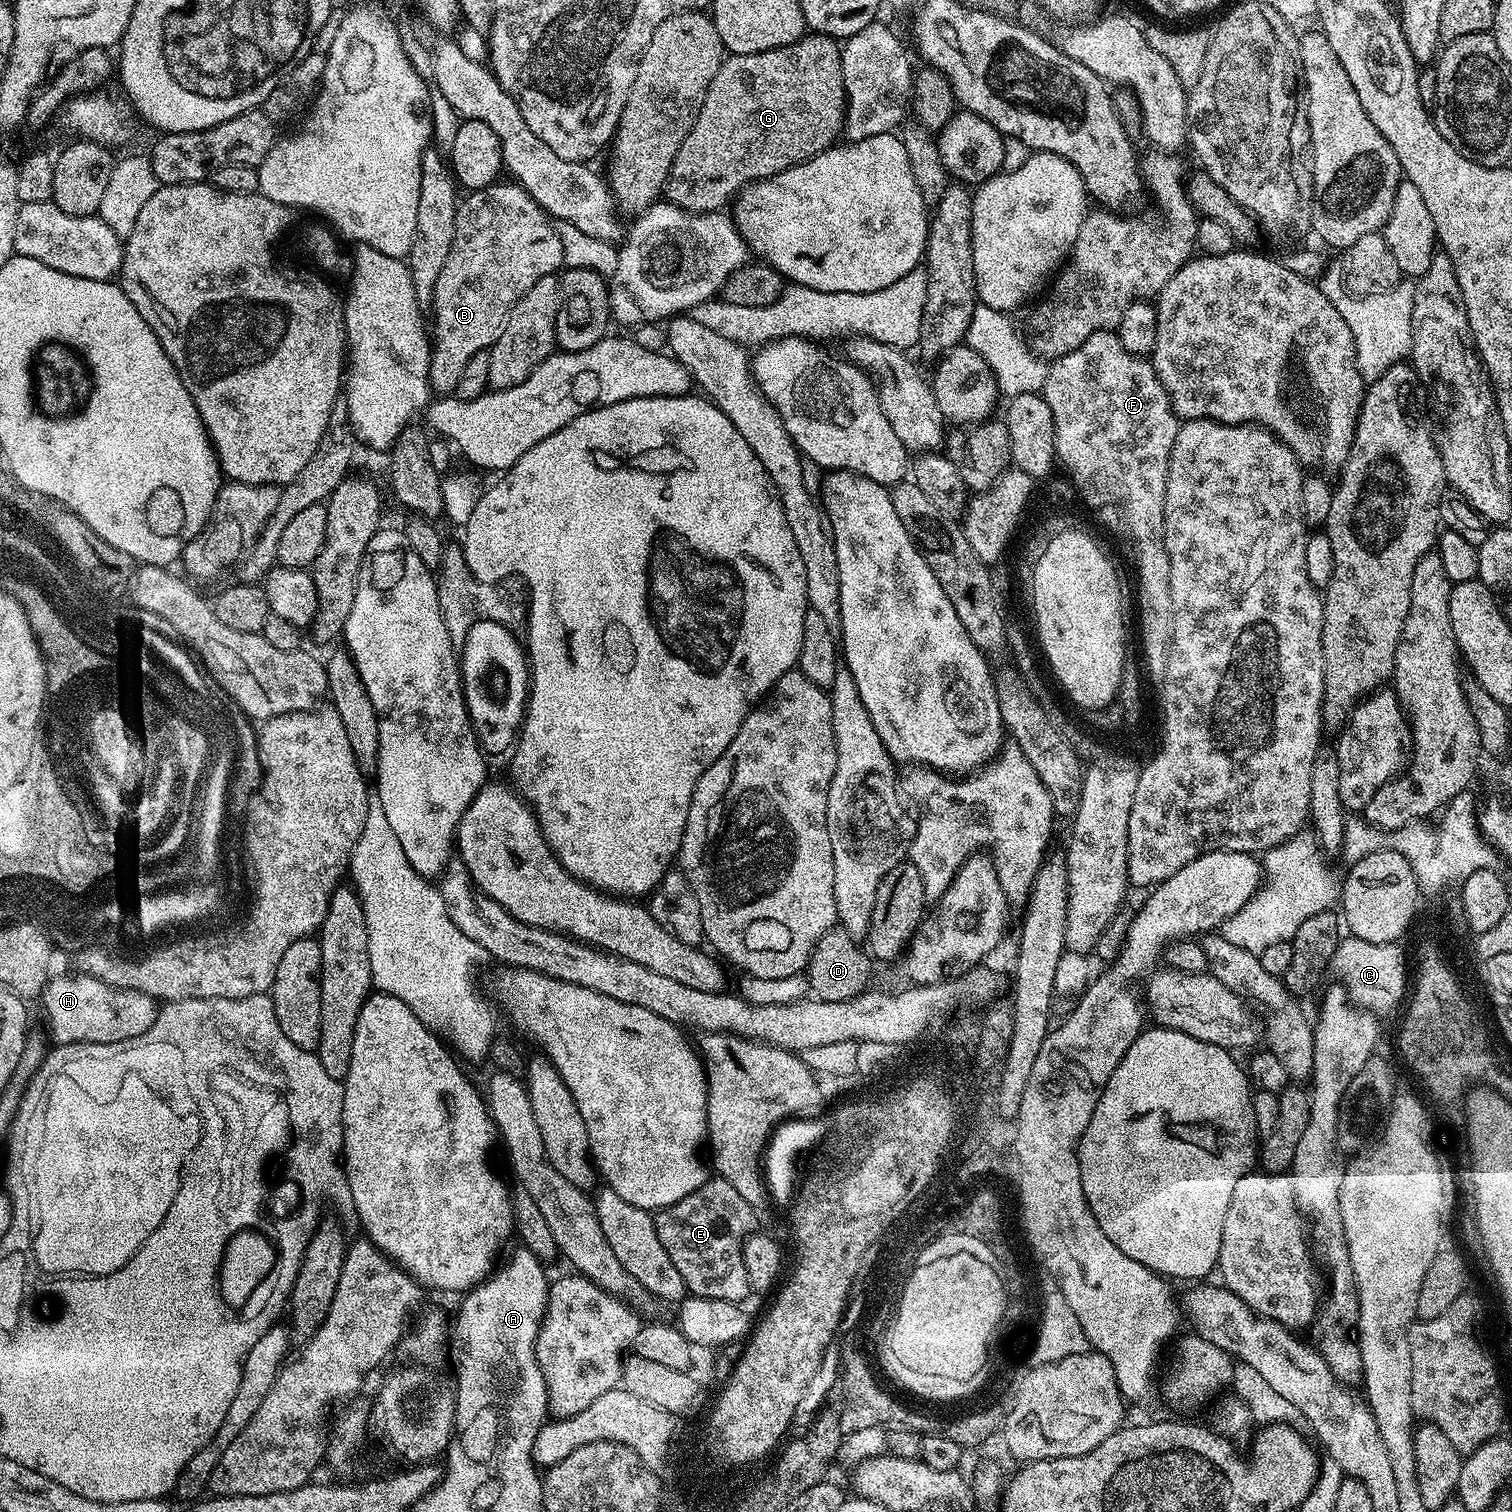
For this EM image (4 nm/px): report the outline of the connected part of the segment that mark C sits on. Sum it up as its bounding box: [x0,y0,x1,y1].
[1330,935,1410,1012]

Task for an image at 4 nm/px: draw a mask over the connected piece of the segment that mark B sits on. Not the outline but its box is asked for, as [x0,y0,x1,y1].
[429,182,564,393]

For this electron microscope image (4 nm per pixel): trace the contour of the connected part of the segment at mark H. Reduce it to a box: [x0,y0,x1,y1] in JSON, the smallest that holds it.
[39,980,158,1044]

